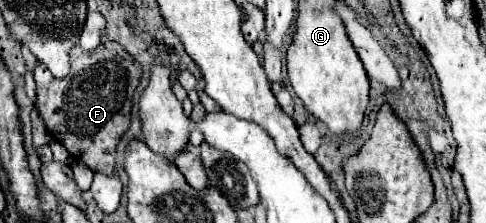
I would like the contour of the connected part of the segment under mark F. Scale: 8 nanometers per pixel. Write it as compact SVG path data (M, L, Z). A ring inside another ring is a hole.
M104 38L96 50L82 50L80 46L74 46L70 50L70 62L72 70L66 78L54 78L42 62L36 64L34 68L36 96L38 96L36 108L44 118L52 138L60 142L72 156L80 158L86 166L90 166L92 172L112 174L116 168L116 146L122 140L124 132L130 128L132 98L142 78L142 66L118 42L108 38Z

